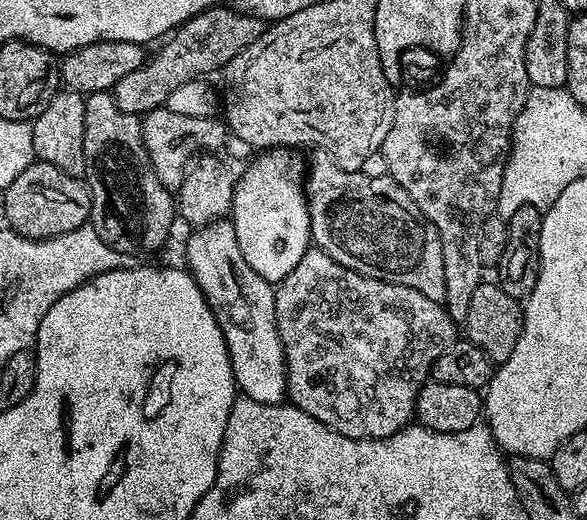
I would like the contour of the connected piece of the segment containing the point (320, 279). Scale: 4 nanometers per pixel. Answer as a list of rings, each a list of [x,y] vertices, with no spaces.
[[[317,248],[306,250],[304,256],[300,256],[300,264],[296,264],[292,272],[288,272],[283,282],[277,283],[274,299],[276,300],[276,328],[280,332],[280,344],[284,348],[286,357],[286,393],[289,401],[298,409],[308,412],[308,416],[320,420],[320,424],[349,438],[387,438],[411,425],[416,418],[414,401],[431,377],[434,361],[460,338],[459,327],[450,319],[450,313],[446,311],[443,303],[428,300],[428,296],[424,296],[424,292],[416,292],[416,288],[408,288],[404,284],[376,280],[352,272],[336,264],[332,256]]]

